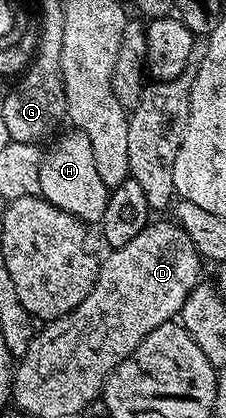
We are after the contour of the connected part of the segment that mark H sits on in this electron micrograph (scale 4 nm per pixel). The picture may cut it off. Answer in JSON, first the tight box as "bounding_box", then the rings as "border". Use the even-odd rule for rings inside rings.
{"bounding_box":[40,129,110,225],"border":[[[69,129],[44,152],[40,172],[40,196],[59,210],[72,214],[80,221],[93,225],[102,222],[110,190],[105,187],[93,158],[93,147],[85,133]]]}

